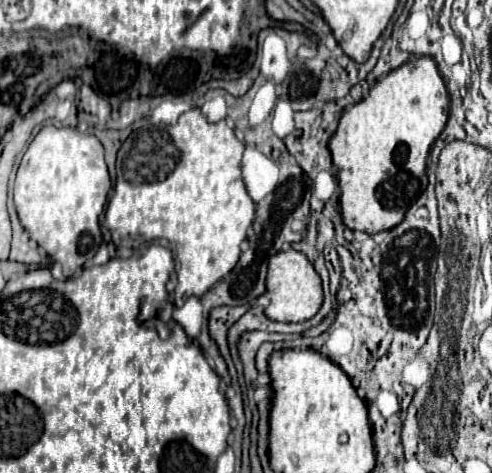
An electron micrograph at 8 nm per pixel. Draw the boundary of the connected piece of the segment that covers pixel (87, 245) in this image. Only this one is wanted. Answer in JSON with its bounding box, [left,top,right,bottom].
[15,125,111,277]

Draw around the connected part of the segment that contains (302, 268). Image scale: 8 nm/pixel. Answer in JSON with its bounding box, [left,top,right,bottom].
[265,249,323,323]

